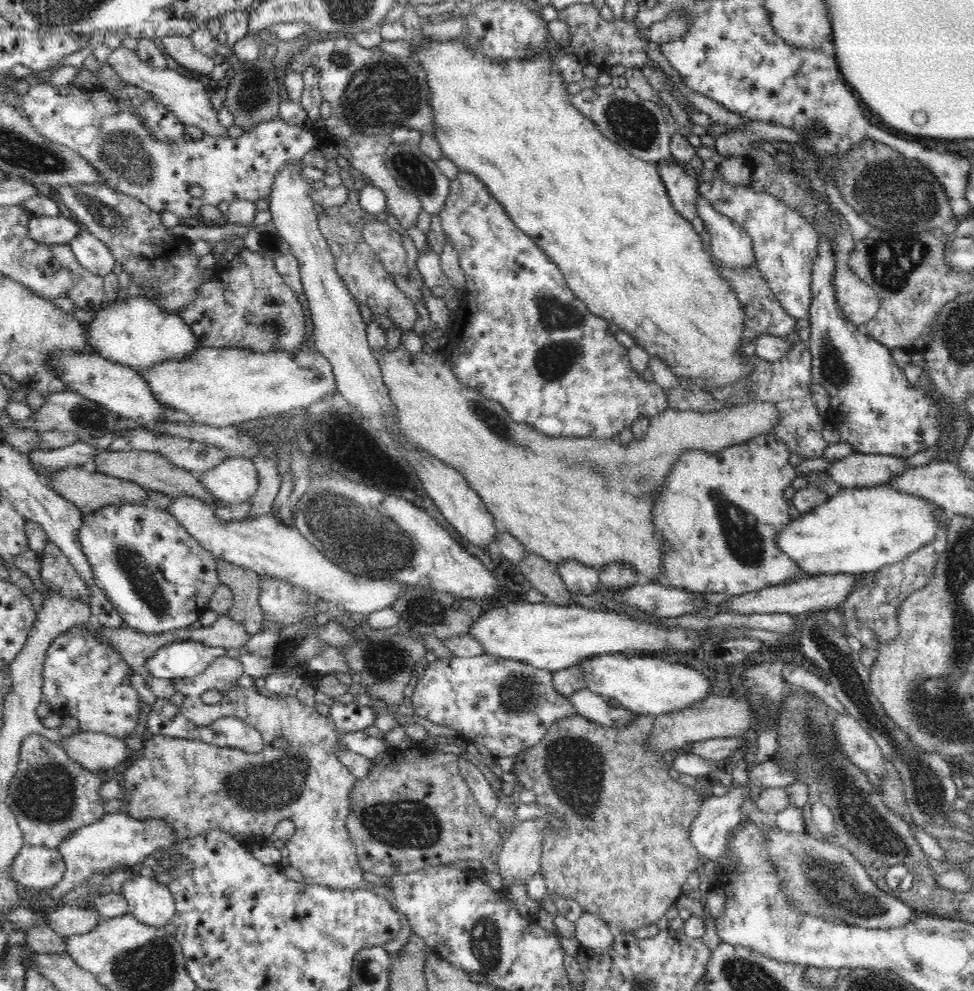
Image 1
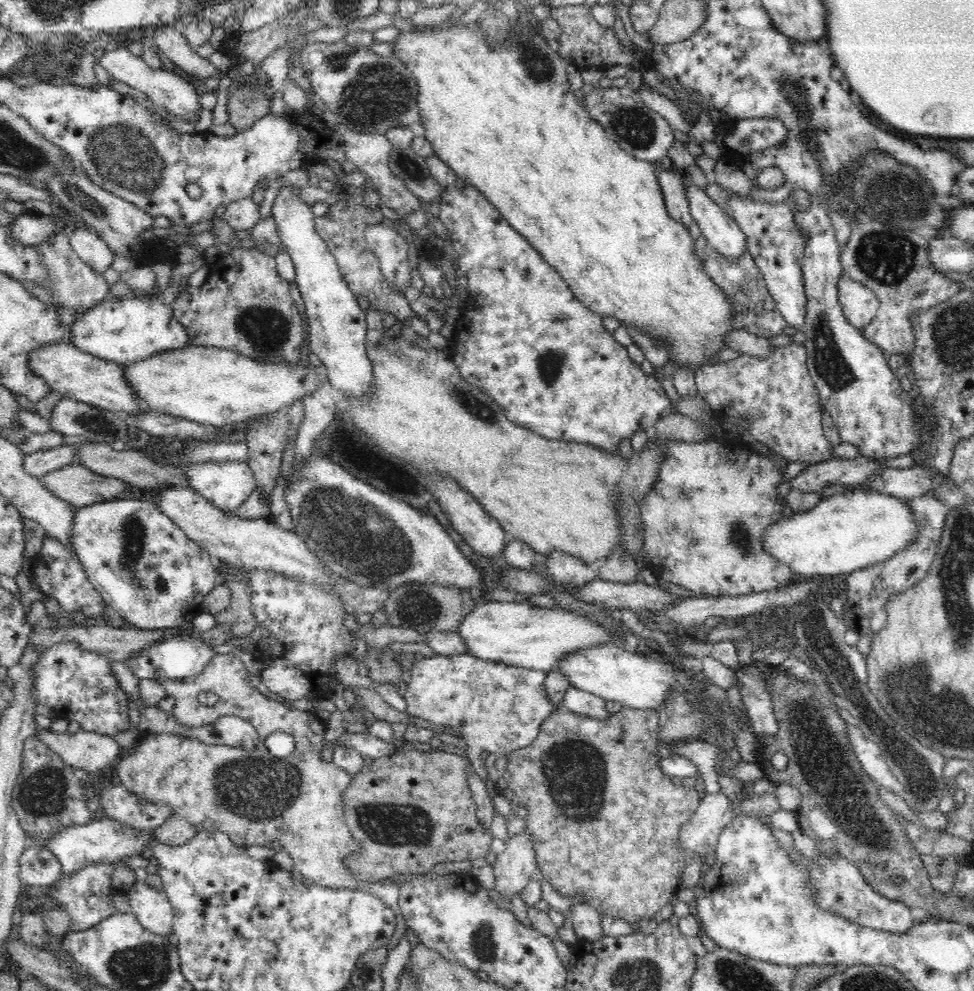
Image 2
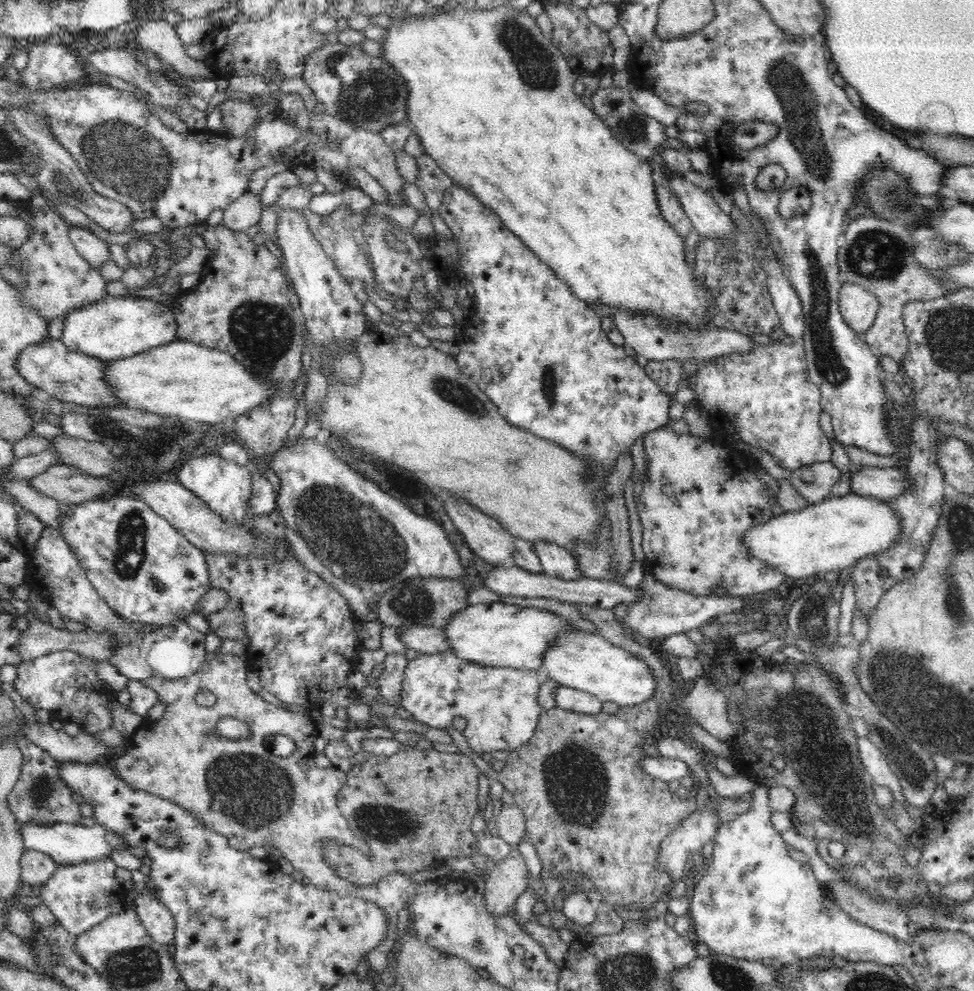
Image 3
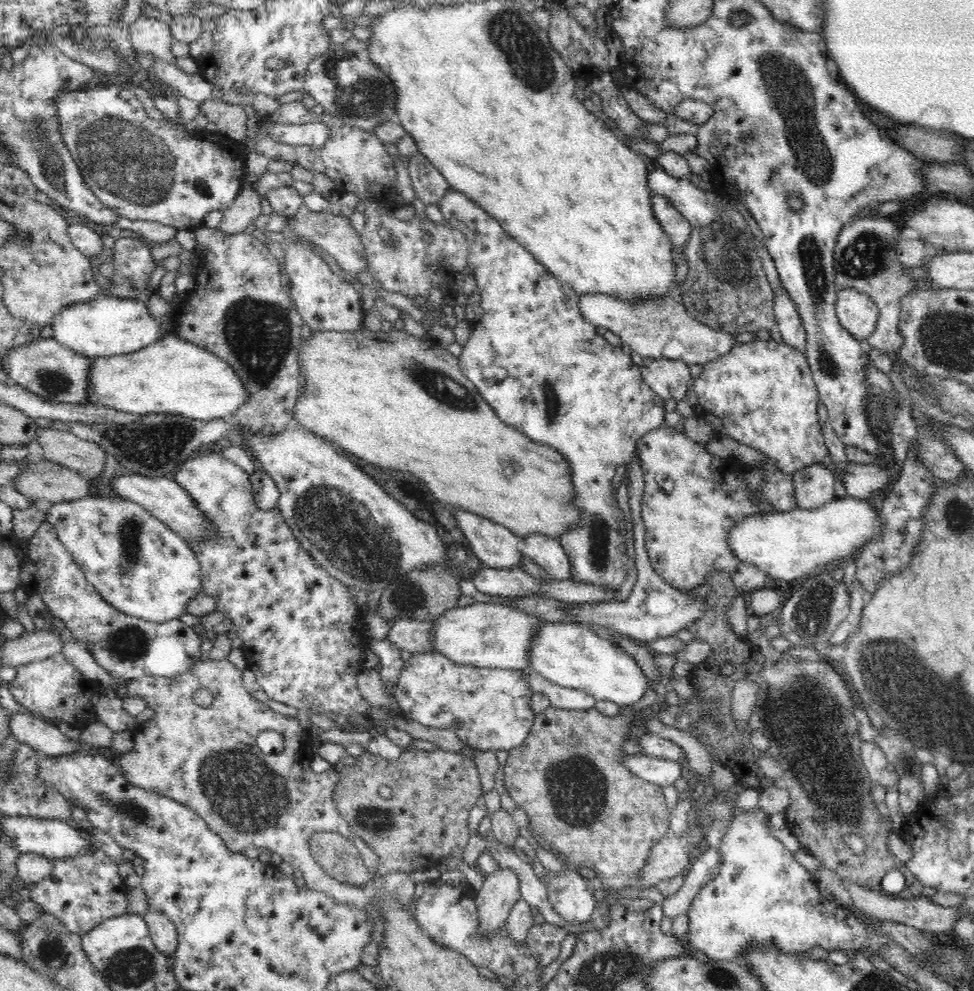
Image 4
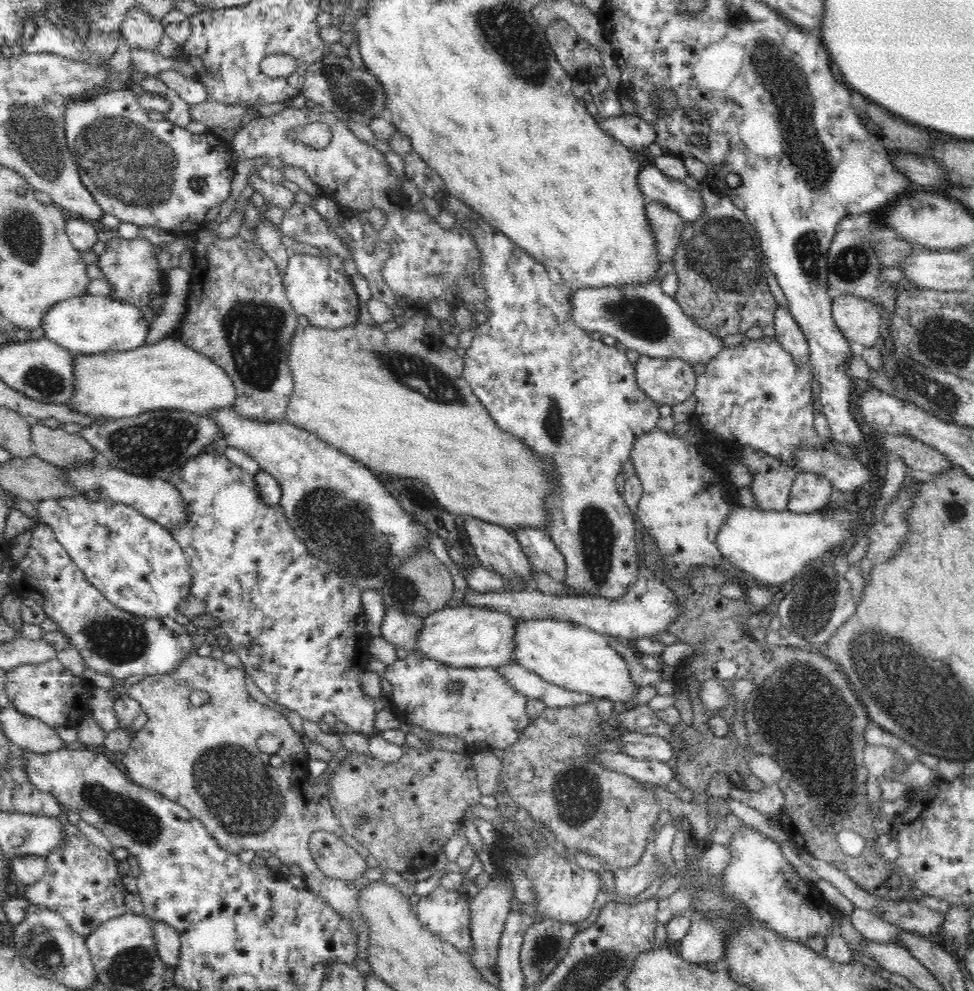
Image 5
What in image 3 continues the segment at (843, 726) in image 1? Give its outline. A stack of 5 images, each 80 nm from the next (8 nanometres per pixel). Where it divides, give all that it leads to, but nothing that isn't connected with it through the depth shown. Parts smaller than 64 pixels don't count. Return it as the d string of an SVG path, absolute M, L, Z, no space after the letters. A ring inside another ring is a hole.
M857 736L859 757L873 782L880 786L888 786L891 793L900 803L904 803L905 796L902 792L899 778L892 772L884 753L868 738Z

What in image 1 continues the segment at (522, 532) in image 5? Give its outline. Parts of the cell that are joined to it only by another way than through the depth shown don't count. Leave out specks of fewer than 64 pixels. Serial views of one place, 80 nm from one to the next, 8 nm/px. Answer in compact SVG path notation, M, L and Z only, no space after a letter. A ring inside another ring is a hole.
M566 560L558 564L557 570L570 593L589 596L599 592L599 569Z

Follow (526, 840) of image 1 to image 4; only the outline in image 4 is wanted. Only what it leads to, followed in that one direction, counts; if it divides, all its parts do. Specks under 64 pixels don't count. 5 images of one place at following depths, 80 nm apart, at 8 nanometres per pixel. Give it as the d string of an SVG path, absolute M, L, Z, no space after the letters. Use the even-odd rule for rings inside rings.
M499 868L487 874L480 890L474 893L479 912L479 934L492 936L511 917L513 906L520 899L520 882L511 868Z

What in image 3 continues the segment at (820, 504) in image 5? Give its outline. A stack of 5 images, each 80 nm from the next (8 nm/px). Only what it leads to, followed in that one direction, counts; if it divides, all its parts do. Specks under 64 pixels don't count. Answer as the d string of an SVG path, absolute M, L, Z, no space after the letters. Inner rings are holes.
M828 460L797 468L790 480L798 494L814 505L832 497L832 487L840 480L840 475L841 472Z

